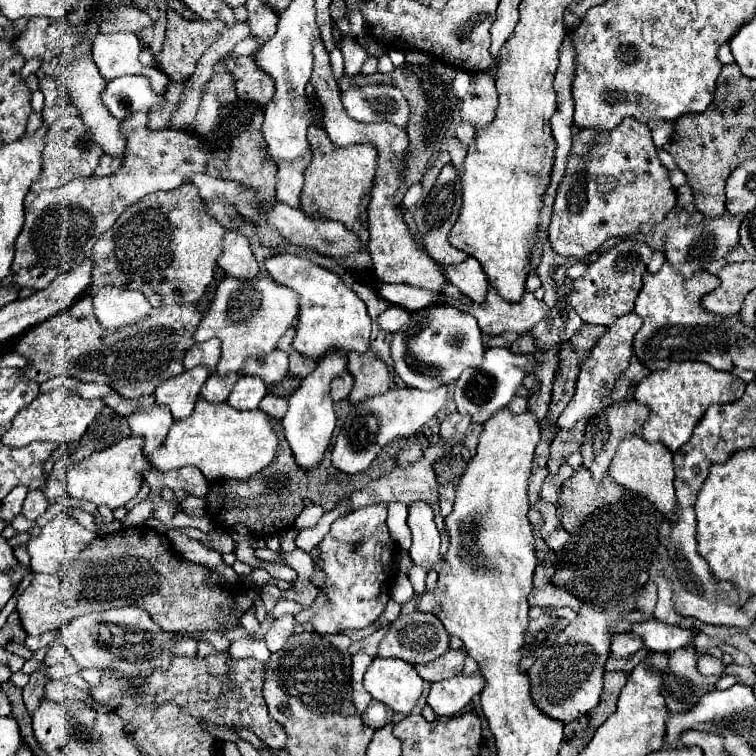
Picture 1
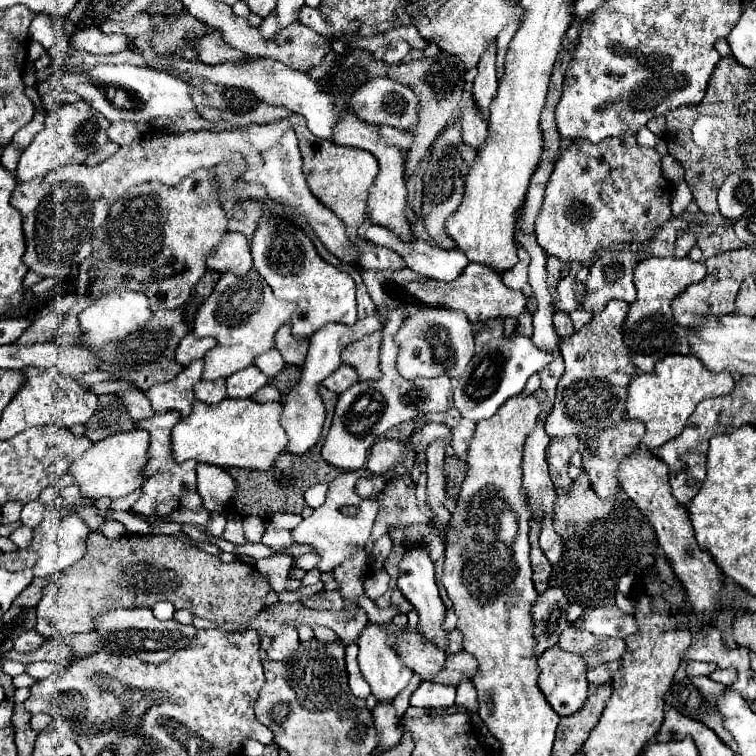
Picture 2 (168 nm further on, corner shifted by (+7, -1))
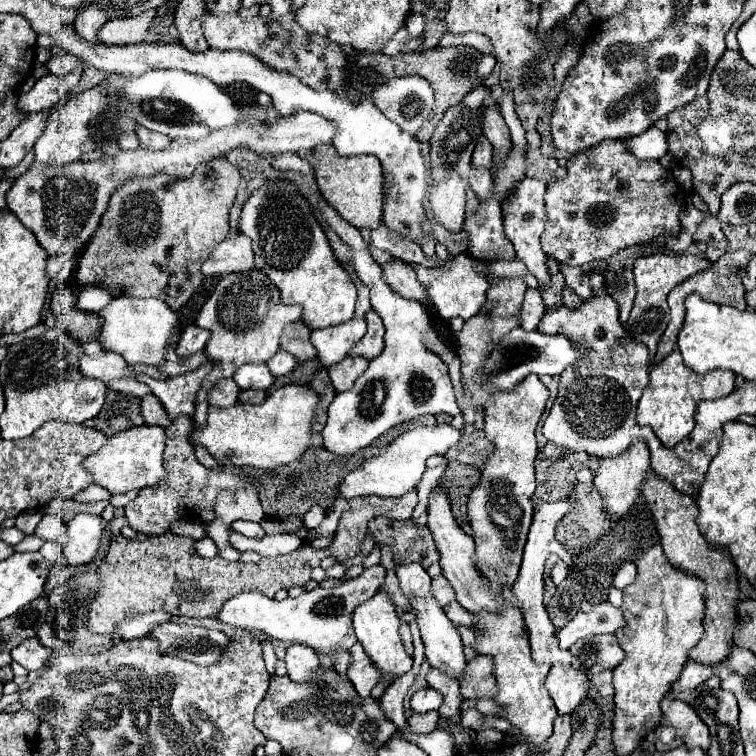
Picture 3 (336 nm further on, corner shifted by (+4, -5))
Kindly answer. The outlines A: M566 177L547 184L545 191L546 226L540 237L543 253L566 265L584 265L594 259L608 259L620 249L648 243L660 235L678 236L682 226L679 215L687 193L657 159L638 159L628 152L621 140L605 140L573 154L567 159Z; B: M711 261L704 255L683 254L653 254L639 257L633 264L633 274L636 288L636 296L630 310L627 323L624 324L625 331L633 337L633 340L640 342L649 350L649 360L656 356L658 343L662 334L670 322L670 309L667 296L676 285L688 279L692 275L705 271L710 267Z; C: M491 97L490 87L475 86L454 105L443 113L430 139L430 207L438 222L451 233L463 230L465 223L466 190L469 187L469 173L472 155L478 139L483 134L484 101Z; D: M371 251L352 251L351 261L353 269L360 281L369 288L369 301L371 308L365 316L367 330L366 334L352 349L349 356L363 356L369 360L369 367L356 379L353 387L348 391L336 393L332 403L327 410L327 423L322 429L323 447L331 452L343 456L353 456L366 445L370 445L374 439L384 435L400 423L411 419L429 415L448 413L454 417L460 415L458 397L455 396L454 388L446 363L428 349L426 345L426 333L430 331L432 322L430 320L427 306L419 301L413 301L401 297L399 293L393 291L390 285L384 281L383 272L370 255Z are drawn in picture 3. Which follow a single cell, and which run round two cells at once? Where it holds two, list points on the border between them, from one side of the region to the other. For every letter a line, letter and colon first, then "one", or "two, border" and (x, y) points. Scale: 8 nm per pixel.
A: one
B: one
C: one
D: two, border (371, 308), (382, 321), (384, 335), (383, 348), (378, 355), (369, 360)

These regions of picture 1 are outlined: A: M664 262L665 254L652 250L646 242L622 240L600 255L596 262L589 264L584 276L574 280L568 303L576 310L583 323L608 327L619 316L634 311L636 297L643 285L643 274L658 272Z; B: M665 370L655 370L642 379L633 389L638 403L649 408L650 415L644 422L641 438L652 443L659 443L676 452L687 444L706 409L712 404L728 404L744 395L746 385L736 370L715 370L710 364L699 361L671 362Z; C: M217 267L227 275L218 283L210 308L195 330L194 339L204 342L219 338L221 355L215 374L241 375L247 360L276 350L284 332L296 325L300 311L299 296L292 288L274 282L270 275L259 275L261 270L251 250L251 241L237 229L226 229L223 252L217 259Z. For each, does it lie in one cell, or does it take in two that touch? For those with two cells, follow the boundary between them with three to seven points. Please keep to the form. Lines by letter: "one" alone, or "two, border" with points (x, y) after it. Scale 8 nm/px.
A: one
B: one
C: two, border (227, 275), (234, 275), (239, 279), (248, 279), (259, 275)

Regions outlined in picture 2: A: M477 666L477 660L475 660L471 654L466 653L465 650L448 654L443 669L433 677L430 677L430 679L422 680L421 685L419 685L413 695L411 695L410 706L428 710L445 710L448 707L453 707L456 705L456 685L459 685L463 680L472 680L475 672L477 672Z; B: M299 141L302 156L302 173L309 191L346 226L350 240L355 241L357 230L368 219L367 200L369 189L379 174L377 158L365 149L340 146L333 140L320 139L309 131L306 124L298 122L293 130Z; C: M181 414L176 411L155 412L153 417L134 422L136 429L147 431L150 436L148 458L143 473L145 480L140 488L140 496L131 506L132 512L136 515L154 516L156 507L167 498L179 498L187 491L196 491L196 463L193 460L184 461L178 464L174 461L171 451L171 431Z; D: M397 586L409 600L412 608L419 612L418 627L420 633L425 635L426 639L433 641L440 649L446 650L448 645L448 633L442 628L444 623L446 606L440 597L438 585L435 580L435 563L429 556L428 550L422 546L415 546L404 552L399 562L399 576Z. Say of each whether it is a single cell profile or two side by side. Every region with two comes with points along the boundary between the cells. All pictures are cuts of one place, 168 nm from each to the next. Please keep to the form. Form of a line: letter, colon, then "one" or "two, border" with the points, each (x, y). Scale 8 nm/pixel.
A: two, border (428, 680), (443, 684), (453, 684), (455, 686)
B: one
C: one
D: one

